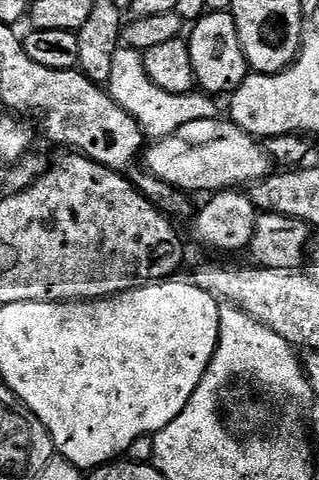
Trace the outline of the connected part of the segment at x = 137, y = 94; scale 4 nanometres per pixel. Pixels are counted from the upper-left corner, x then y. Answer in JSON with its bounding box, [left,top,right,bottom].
[106,46,218,140]

